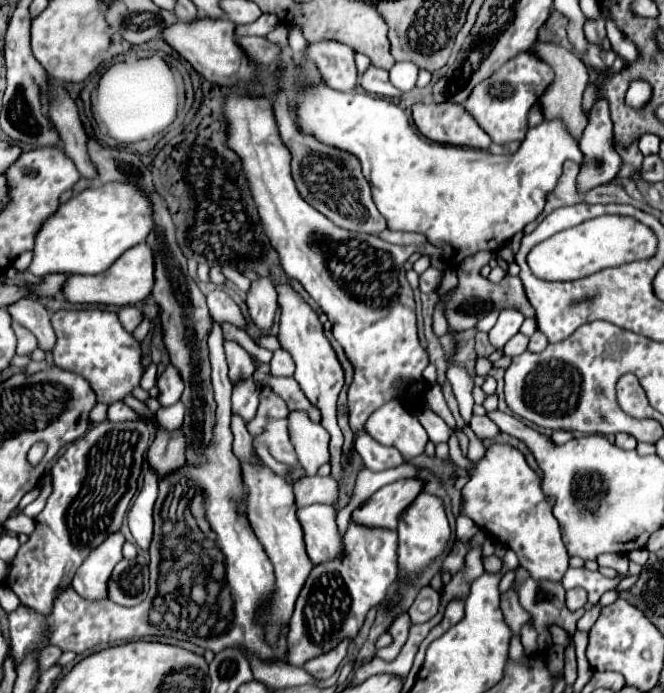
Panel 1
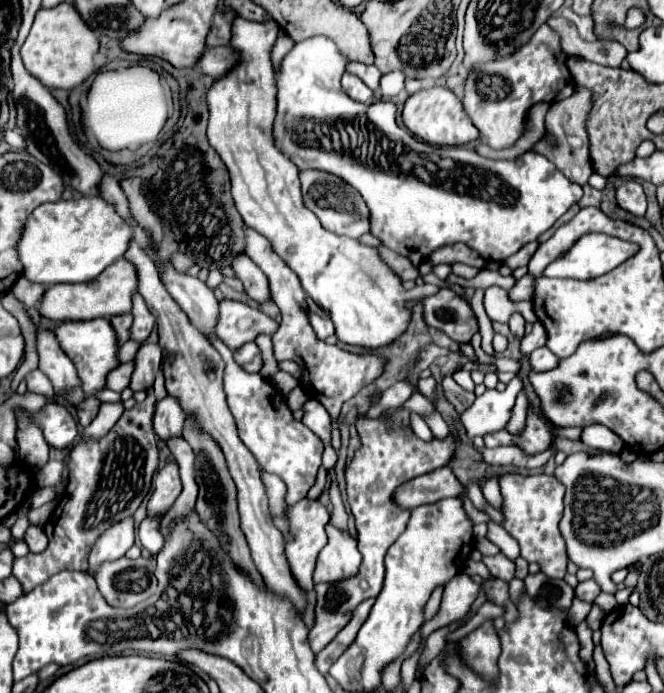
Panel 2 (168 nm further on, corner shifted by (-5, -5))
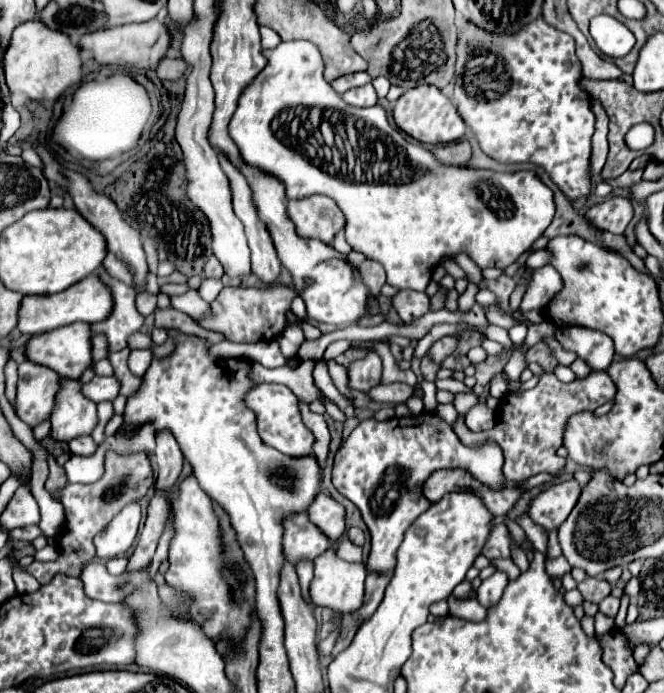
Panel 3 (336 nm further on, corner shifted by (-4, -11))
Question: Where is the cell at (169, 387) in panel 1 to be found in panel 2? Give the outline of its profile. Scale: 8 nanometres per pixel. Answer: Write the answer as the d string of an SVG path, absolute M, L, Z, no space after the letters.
M167 395L165 399L161 399L157 403L153 429L163 441L167 441L173 435L181 435L183 421L185 421L185 411L183 411L179 399Z

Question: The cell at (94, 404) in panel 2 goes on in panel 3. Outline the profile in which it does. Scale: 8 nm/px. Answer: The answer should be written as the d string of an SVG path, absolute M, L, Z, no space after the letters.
M82 436L68 442L70 452L75 455L92 455L98 448L92 437Z

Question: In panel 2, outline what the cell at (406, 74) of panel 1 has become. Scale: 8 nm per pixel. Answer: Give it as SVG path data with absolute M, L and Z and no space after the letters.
M391 71L387 75L381 77L381 87L379 87L379 95L381 97L395 97L405 89L405 73L403 71Z

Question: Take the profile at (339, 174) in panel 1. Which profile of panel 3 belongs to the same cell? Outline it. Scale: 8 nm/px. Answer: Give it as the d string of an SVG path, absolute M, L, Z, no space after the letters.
M324 195L288 201L286 215L294 223L294 229L300 237L316 237L324 243L332 243L336 231L344 227L342 211L338 211L338 205Z

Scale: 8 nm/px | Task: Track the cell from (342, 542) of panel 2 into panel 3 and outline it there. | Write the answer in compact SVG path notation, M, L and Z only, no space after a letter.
M326 551L314 561L314 579L310 583L310 597L318 607L328 607L340 615L354 613L364 601L364 579L366 567L362 563L342 561L334 551Z

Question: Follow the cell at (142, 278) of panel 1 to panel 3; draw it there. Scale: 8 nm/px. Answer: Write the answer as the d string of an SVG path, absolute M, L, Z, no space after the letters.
M92 273L86 279L68 287L66 291L60 291L54 295L26 295L26 297L22 297L20 307L18 307L18 325L16 327L20 333L38 335L42 331L52 331L54 327L62 327L62 325L74 323L74 321L96 323L96 321L106 319L106 315L110 315L110 307L112 307L110 291L106 291L106 287L102 287L102 281L98 279L98 275Z

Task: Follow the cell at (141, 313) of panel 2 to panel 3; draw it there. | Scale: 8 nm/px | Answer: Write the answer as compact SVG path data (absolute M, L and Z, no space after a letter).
M100 265L98 277L108 287L112 295L112 313L100 323L90 323L92 335L106 335L108 341L108 355L126 347L126 339L130 333L138 331L144 323L144 317L136 311L134 305L134 289L120 279L108 275L108 271Z

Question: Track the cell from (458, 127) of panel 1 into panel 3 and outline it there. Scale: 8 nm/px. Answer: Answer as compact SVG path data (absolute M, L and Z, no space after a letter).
M430 85L414 87L402 93L394 107L394 121L406 135L430 145L456 141L456 139L462 139L466 133L466 123L458 115L454 103L438 87L430 87Z

